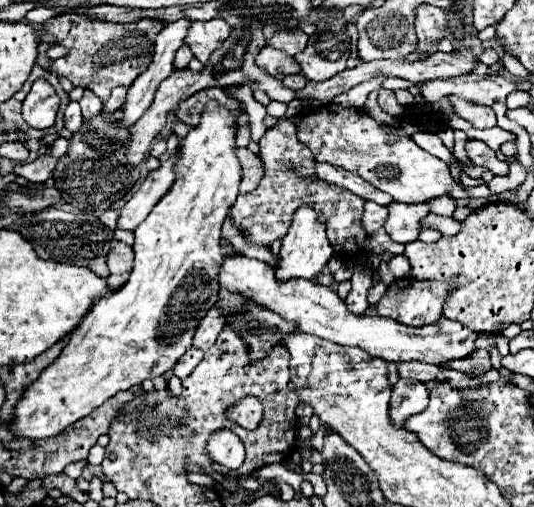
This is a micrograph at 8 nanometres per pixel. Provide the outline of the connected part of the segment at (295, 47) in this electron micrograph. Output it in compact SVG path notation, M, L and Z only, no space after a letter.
M297 29L297 31L277 31L267 41L267 45L281 49L281 51L287 51L289 55L295 55L297 51L301 51L307 45L307 35L301 29Z

